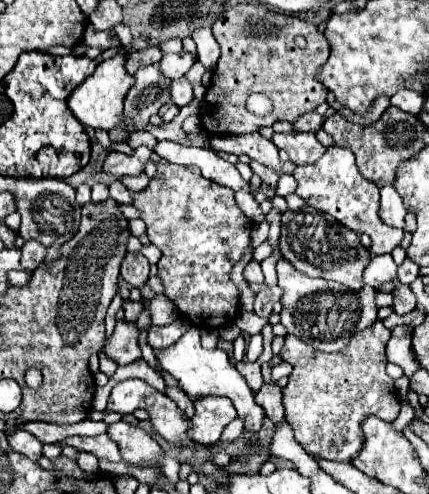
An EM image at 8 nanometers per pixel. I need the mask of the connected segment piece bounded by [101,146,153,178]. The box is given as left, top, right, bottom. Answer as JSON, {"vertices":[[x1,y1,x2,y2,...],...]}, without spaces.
{"vertices":[[139,146,133,152,133,156,119,154,119,152,111,152,111,156,105,158,101,170,107,172,107,174,113,174,117,178,121,178,121,176,139,176,143,172,143,166,149,160,151,152,153,150,147,148,147,146]]}

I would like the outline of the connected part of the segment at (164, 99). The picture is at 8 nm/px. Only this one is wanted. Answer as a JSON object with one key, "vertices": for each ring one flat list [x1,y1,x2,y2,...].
{"vertices":[[159,64,143,66,135,72,135,84,125,98,123,120,127,128,149,122,151,114,171,100,171,80,159,70]]}

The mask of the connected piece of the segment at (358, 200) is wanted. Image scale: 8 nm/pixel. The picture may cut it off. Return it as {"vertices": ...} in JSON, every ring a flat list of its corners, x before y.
{"vertices":[[331,146,327,152,313,164,297,166,293,172,297,180,297,196,301,196,309,206,331,214,343,226,351,228,357,234,367,234,371,238,371,254,389,254,403,240,403,230,385,226,379,220,379,188,363,178,355,166,355,156,347,148]]}

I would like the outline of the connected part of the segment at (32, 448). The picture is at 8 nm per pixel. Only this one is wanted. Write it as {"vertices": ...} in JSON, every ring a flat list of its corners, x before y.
{"vertices":[[23,428,7,434,7,440,9,440,9,446,11,446,15,452,27,456,29,460,39,460,39,458,41,458,41,446,43,446,43,444,41,444,33,434,25,432]]}

